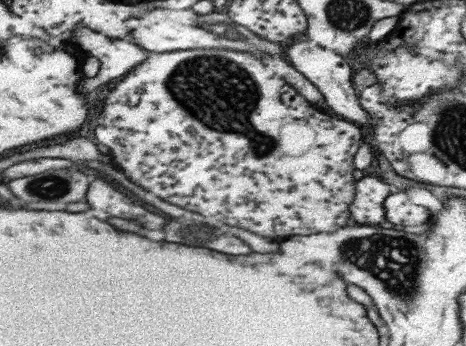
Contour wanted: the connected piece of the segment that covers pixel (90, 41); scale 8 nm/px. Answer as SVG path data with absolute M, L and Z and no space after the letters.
M87 26L76 27L71 40L80 46L82 52L97 58L101 64L97 76L85 78L78 84L80 93L88 94L112 78L125 76L148 58L147 52L134 42L108 38Z

